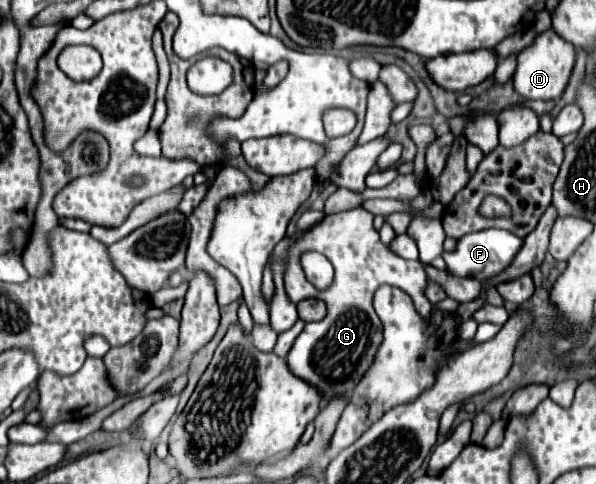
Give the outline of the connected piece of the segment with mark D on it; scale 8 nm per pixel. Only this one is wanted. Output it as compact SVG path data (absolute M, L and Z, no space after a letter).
M545 30L533 46L517 54L517 70L513 74L513 88L525 100L559 100L565 92L575 64L575 48L559 38L553 30Z

